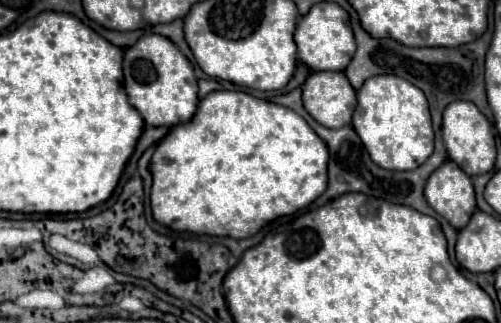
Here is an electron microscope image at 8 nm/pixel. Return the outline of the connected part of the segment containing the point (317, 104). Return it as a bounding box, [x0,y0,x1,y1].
[303,72,357,128]

